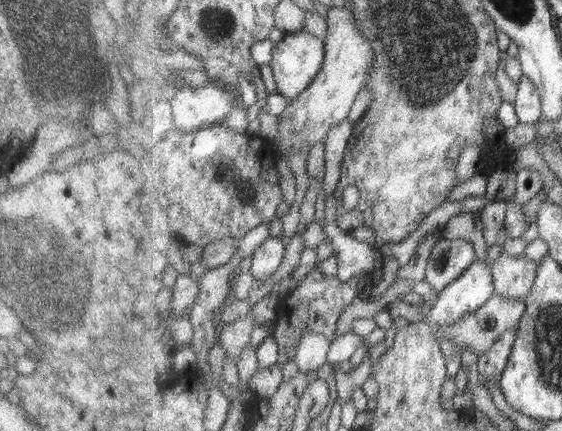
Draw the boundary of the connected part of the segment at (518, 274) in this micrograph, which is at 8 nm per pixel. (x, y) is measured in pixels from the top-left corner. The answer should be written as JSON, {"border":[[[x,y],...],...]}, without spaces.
{"border":[[[501,252],[491,264],[495,294],[515,302],[526,300],[535,287],[537,271],[541,263],[523,255],[514,258]]]}

